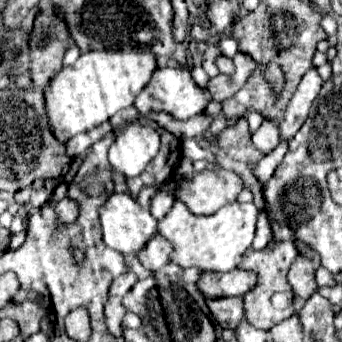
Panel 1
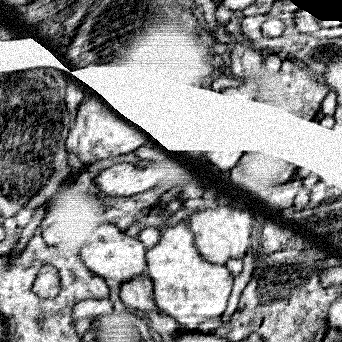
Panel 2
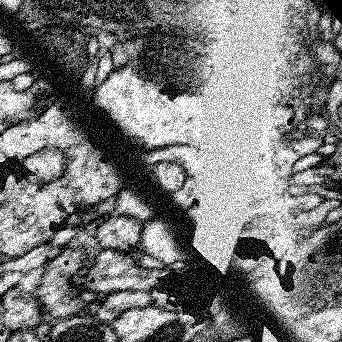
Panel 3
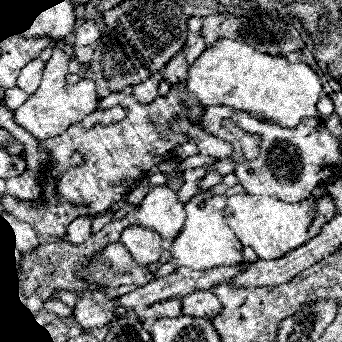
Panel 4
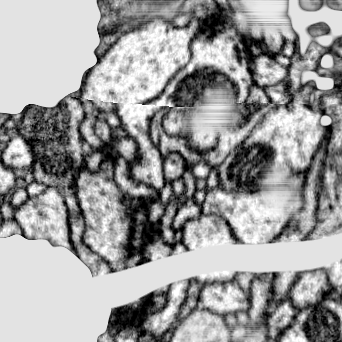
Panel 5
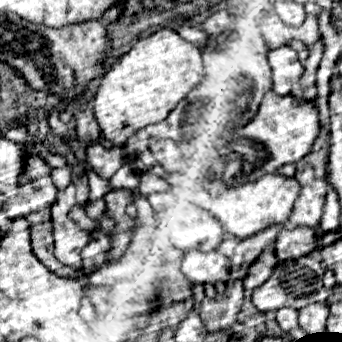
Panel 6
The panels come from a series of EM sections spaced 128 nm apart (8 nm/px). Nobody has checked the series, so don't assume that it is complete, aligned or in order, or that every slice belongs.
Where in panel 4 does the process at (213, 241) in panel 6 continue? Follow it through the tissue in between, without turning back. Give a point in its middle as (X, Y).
(161, 212)

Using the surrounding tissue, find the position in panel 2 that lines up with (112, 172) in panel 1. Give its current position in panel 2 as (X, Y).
(101, 201)

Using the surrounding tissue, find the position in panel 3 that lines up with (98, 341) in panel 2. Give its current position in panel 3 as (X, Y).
(46, 242)

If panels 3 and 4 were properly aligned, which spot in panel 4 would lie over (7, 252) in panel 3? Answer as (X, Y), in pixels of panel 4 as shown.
(46, 241)

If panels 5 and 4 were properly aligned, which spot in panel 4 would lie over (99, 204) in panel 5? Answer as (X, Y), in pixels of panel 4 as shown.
(117, 126)

